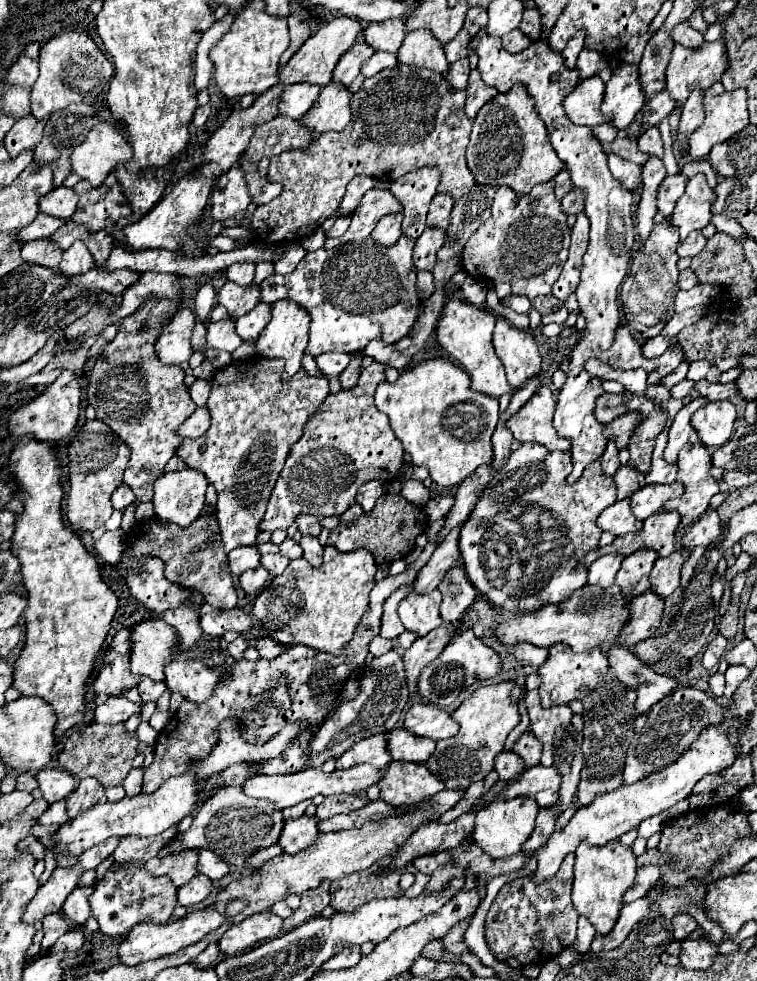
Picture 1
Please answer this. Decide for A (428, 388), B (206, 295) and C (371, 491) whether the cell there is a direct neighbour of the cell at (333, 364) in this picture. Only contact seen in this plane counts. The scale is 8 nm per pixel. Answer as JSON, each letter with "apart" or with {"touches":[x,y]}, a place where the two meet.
{"A":"apart","B":"apart","C":"apart"}

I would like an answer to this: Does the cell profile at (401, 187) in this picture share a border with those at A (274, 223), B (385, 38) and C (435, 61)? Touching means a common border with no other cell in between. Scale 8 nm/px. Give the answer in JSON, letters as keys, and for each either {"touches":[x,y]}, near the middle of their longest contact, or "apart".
{"A":{"touches":[418,169]},"B":"apart","C":"apart"}

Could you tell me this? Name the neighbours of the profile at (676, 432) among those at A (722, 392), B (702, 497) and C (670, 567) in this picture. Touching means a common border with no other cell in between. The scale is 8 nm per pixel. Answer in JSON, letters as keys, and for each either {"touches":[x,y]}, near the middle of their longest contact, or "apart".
{"A":{"touches":[703,396]},"B":{"touches":[685,446]},"C":"apart"}

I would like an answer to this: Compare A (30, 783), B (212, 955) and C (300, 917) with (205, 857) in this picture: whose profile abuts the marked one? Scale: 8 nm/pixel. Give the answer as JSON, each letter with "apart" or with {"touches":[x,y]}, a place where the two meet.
{"A":"apart","B":"apart","C":"apart"}

